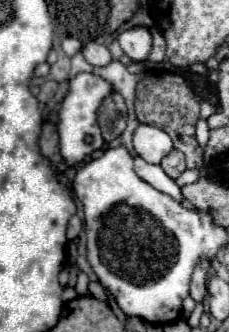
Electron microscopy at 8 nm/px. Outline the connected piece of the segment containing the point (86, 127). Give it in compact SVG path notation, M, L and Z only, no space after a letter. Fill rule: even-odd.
M80 72L74 78L68 80L68 92L60 104L58 112L58 134L60 134L60 154L68 166L80 164L88 154L94 150L100 150L104 146L104 138L100 134L100 128L96 124L96 110L102 104L104 98L108 98L114 92L112 84L104 80L102 76L90 74L90 72ZM92 136L92 144L86 144L84 138Z

